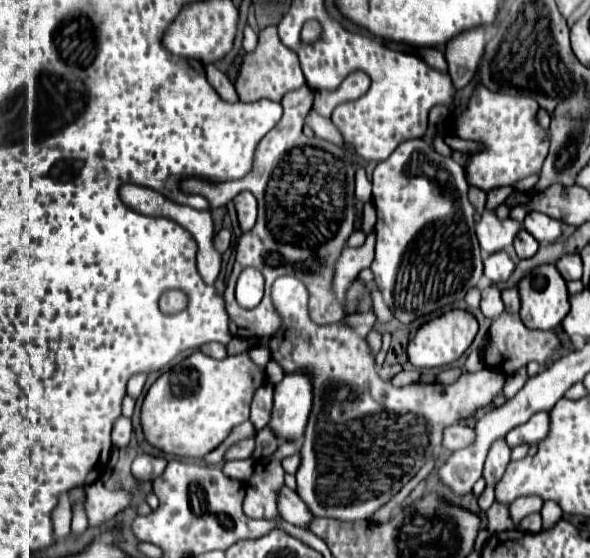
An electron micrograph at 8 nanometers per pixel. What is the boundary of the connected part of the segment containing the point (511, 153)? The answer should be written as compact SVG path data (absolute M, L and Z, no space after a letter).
M476 87L468 101L468 107L453 118L456 123L456 135L462 139L480 141L486 145L484 151L472 155L472 163L466 169L466 179L470 185L490 191L502 185L514 185L518 179L524 179L542 169L542 163L548 155L550 139L544 129L536 123L538 103L528 97L512 97L492 93L484 87Z

